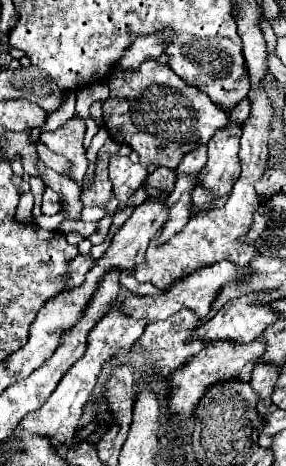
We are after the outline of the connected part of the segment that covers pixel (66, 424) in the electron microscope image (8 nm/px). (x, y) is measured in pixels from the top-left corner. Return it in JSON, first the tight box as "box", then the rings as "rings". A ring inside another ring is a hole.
{"box":[19,307,147,449],"rings":[[[113,307],[97,325],[95,329],[89,333],[89,345],[85,355],[65,373],[65,377],[59,381],[57,389],[51,393],[51,397],[33,413],[27,413],[21,423],[19,423],[19,431],[29,431],[37,437],[45,437],[51,445],[51,449],[57,449],[59,445],[65,445],[73,435],[75,435],[75,425],[77,425],[77,417],[81,417],[81,409],[87,403],[89,395],[93,393],[95,385],[97,385],[97,375],[101,371],[101,367],[115,357],[119,351],[129,349],[137,337],[141,337],[143,329],[145,329],[147,321],[129,321],[129,317],[121,315],[119,307]]]}

